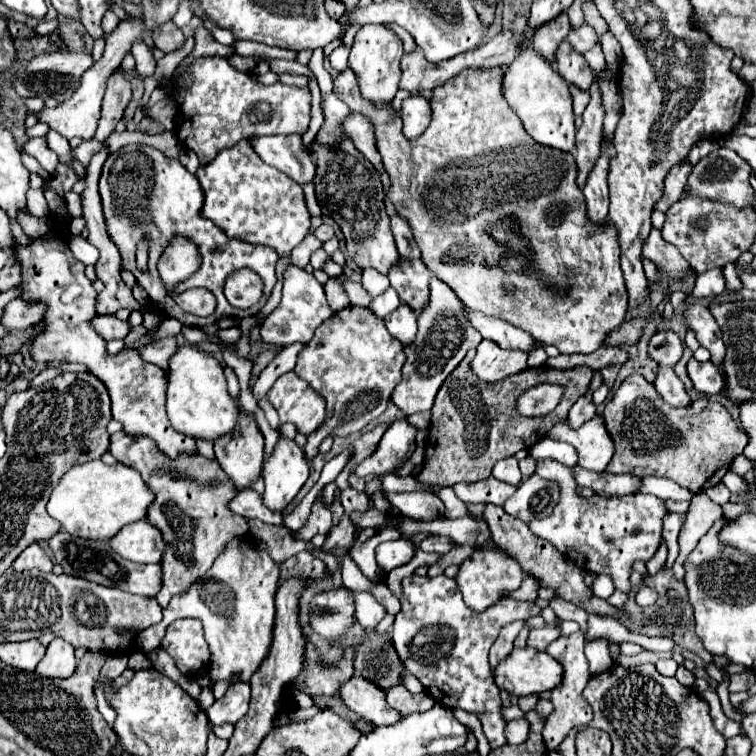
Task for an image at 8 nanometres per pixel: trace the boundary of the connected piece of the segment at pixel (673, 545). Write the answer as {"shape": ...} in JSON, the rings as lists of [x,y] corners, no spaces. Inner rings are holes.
{"shape":[[[667,513],[665,517],[665,523],[663,523],[663,537],[667,541],[667,547],[669,547],[669,557],[667,557],[667,563],[663,569],[671,569],[673,567],[673,561],[677,559],[679,555],[679,545],[677,545],[677,535],[683,527],[683,519],[685,515],[681,513]]]}

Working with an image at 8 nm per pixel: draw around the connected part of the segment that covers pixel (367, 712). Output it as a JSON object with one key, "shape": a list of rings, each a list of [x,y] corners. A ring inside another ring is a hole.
{"shape":[[[353,675],[347,683],[339,687],[341,701],[363,717],[371,725],[393,725],[401,719],[401,715],[391,709],[385,701],[385,691],[375,687],[371,681],[363,679],[361,675]]]}

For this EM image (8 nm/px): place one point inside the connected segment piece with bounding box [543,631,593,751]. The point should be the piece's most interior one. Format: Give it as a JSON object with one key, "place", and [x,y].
{"place":[571,710]}

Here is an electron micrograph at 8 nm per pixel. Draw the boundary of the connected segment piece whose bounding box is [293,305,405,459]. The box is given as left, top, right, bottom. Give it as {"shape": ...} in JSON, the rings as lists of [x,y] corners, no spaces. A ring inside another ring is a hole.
{"shape":[[[349,305],[319,325],[311,343],[307,343],[299,353],[297,365],[293,369],[319,395],[323,395],[327,407],[327,419],[323,421],[323,427],[313,431],[303,447],[307,459],[313,459],[319,453],[319,445],[327,435],[349,437],[377,419],[387,409],[391,391],[401,379],[403,363],[403,345],[397,339],[391,339],[383,319],[379,319],[367,307]]]}

